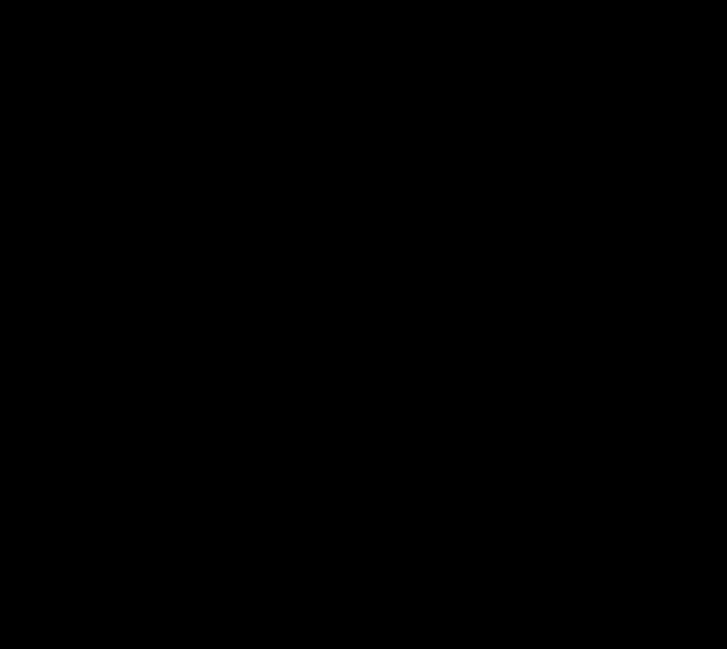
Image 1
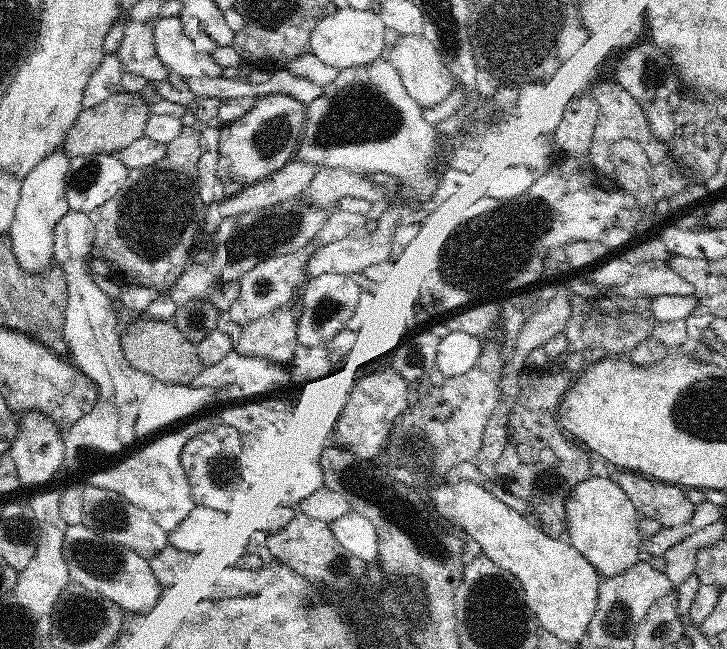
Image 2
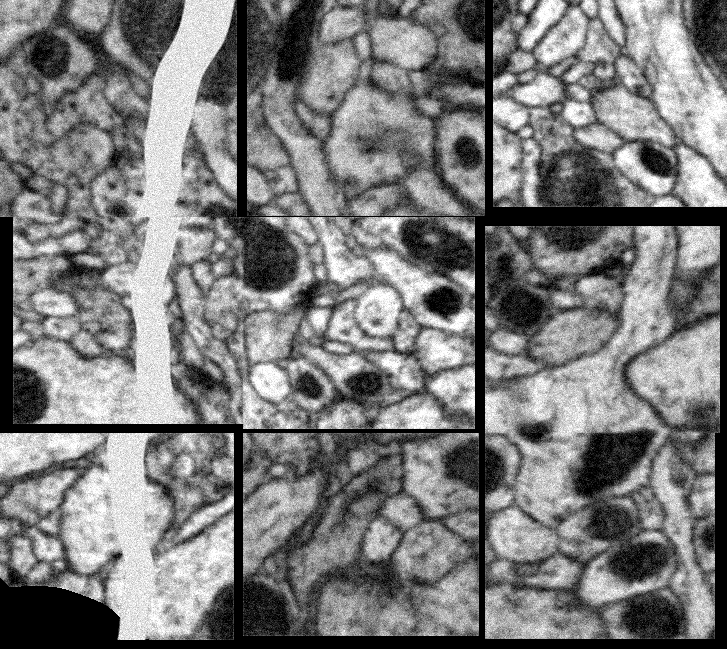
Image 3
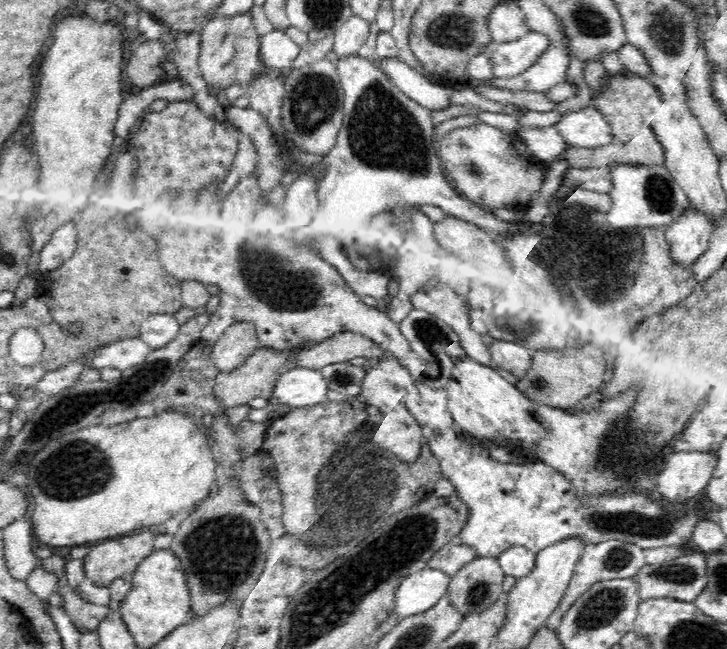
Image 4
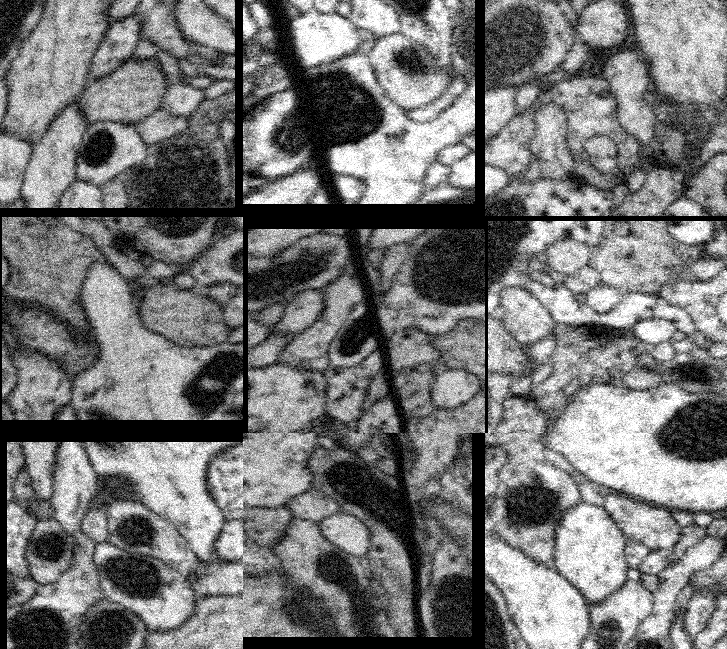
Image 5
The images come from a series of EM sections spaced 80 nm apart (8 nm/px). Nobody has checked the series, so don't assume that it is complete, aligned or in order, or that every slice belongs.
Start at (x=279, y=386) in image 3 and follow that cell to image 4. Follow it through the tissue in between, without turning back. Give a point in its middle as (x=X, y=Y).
(x=299, y=387)

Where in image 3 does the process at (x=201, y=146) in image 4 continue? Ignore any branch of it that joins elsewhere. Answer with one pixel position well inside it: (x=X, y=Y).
(x=87, y=105)

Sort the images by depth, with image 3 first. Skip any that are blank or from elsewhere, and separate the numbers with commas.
3, 2, 5, 4

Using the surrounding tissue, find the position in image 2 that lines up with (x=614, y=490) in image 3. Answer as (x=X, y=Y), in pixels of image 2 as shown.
(x=103, y=484)

